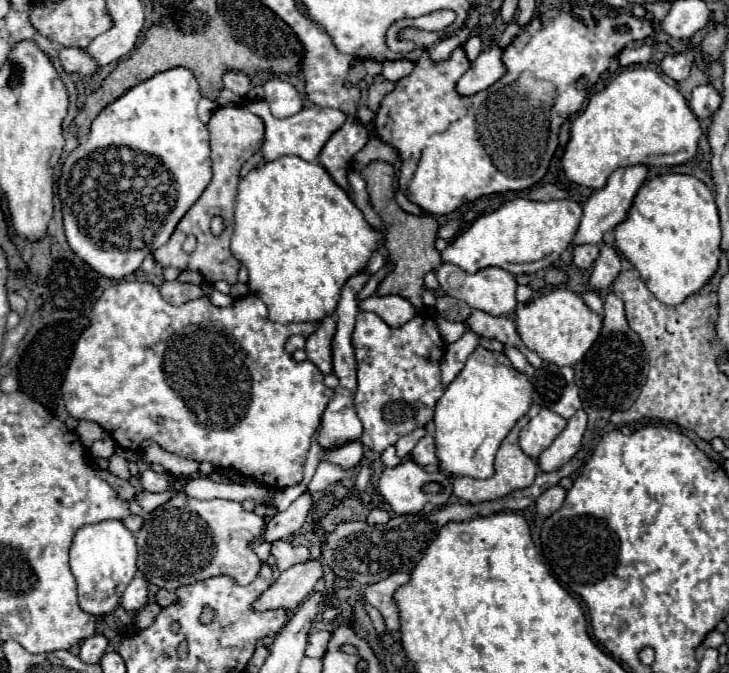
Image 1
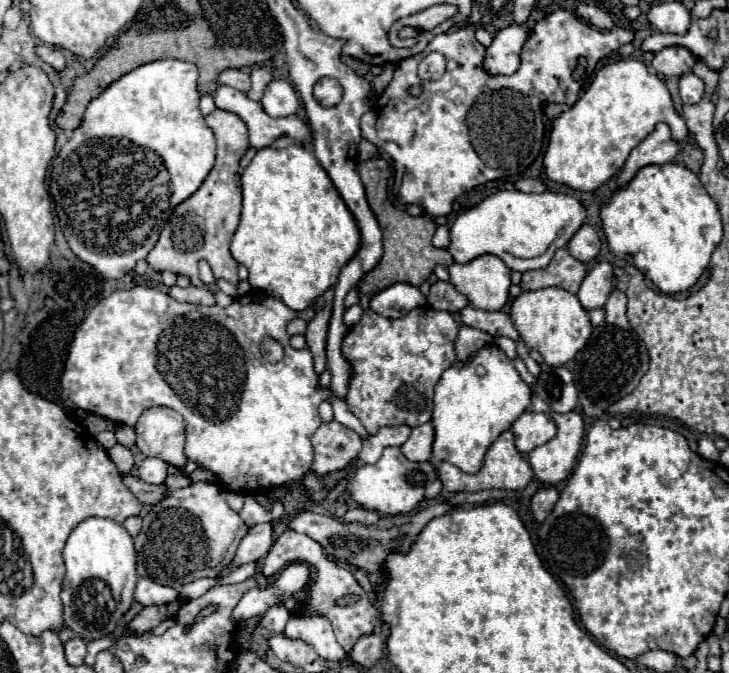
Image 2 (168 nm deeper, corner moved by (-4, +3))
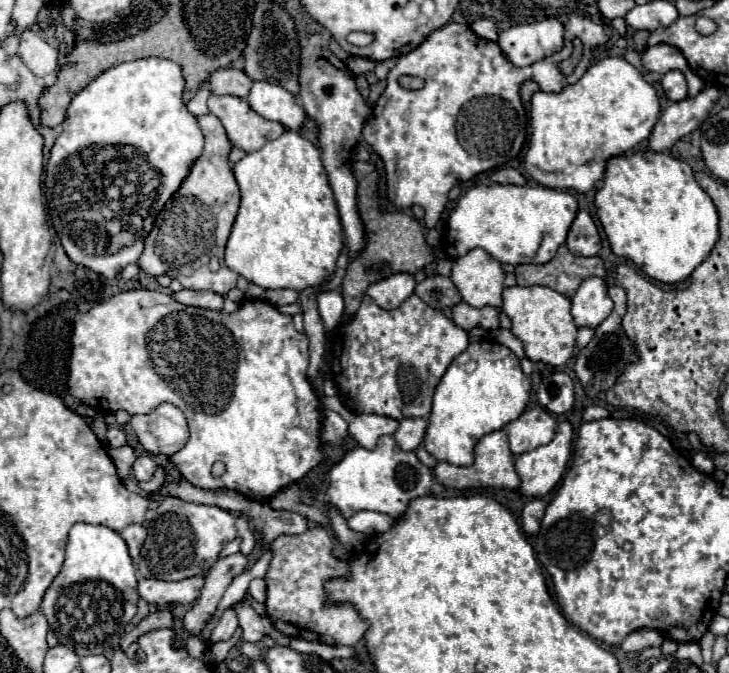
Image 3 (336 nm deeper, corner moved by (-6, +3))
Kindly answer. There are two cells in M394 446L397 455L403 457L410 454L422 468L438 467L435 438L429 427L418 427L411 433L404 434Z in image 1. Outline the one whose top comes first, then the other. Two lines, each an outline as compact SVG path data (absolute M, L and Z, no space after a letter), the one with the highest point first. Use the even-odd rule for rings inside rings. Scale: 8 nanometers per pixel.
M418 427L418 429L414 429L411 433L401 436L394 445L397 455L403 457L412 453L417 443L419 443L425 435L428 435L429 430L429 427Z
M429 430L428 435L425 435L417 446L413 448L413 452L410 453L413 456L413 460L417 465L422 468L437 468L439 459L436 454L436 443L433 431Z

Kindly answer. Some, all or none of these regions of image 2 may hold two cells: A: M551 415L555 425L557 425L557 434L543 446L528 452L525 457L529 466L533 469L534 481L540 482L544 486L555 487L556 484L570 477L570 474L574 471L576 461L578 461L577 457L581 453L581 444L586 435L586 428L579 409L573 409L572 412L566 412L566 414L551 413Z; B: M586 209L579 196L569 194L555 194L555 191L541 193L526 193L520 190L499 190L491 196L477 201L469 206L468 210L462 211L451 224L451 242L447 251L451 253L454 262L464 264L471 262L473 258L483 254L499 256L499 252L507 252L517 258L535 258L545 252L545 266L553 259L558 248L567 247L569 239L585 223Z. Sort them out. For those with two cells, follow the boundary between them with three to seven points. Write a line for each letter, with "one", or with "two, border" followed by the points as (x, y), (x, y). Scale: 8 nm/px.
A: one
B: one

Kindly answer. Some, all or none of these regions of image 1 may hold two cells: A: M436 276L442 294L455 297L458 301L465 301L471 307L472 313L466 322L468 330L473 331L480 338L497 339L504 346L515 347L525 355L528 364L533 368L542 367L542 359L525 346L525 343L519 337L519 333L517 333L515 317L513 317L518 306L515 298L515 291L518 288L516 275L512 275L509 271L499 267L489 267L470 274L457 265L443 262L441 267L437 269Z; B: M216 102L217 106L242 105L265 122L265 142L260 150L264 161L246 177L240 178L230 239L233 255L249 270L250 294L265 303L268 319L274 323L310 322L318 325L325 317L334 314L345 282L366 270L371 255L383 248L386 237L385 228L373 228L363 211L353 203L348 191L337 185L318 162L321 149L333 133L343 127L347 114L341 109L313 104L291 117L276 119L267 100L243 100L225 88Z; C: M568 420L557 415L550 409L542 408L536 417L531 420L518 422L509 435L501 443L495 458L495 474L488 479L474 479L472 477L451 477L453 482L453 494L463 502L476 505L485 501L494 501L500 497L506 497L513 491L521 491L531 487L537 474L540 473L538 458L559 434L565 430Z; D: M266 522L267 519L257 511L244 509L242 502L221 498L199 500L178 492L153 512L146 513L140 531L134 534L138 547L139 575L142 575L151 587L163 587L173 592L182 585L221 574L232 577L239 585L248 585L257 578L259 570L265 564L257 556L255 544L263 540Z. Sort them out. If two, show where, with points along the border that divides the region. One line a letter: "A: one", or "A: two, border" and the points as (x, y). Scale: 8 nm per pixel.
A: two, border (472, 310), (483, 310), (493, 316), (512, 315)
B: two, border (317, 160), (310, 161), (296, 154), (285, 154), (274, 160), (263, 162)
C: two, border (523, 423), (518, 435), (518, 444), (526, 454), (536, 461)
D: one

